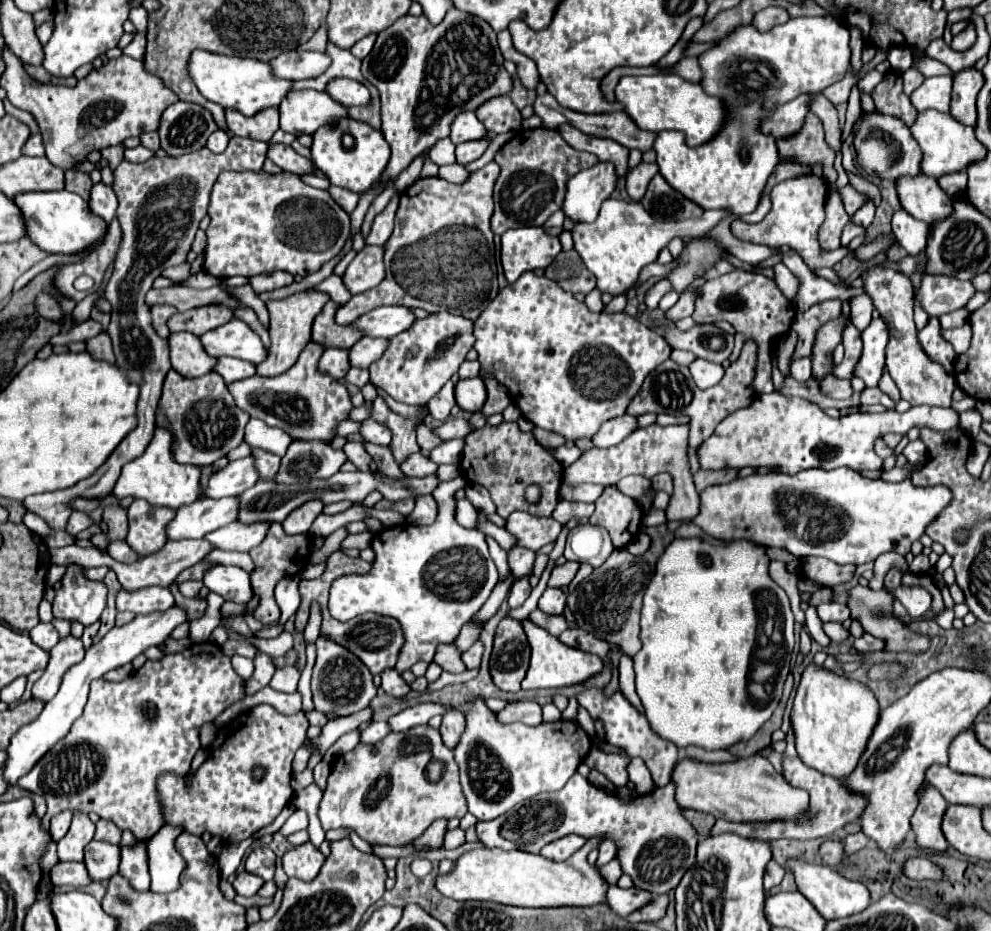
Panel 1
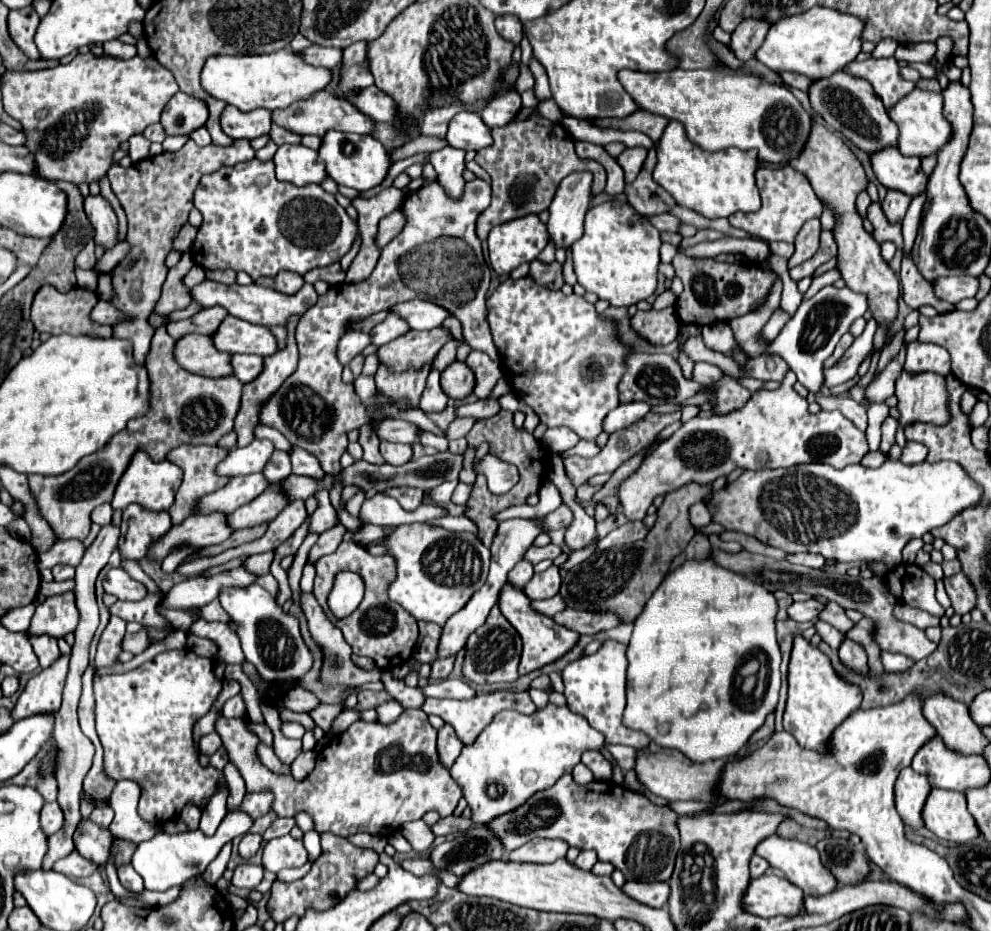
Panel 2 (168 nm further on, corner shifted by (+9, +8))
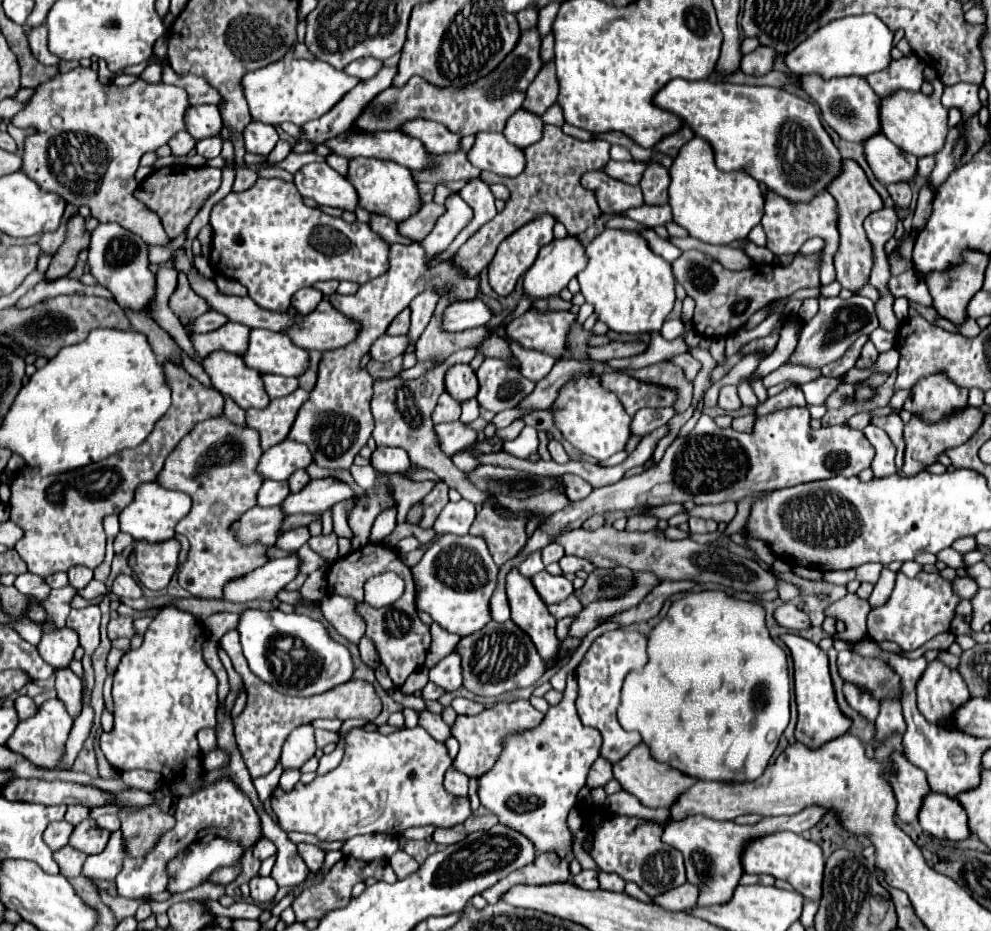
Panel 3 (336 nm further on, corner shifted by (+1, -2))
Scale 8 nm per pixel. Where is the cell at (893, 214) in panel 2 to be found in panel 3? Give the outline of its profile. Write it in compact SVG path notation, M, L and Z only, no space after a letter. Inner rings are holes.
M898 182L898 184L888 184L886 186L892 200L896 202L898 208L908 208L910 200L912 200L912 192L910 192L910 186L906 182Z

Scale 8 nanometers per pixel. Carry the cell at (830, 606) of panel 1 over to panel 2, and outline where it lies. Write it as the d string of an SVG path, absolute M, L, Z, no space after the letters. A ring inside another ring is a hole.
M810 598L806 602L794 602L788 608L788 616L796 622L806 622L806 620L816 620L818 614L824 610L824 602L818 602L816 598Z

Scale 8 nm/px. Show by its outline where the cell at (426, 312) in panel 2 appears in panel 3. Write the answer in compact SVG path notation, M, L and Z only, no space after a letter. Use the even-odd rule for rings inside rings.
M478 298L462 300L452 304L448 312L444 312L444 328L448 330L466 330L476 326L486 326L492 318L492 310Z

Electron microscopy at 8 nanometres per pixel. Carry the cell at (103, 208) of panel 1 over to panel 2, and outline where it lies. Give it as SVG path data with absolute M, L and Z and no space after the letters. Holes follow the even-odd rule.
M98 194L98 196L88 196L84 200L84 210L88 220L94 226L94 240L96 244L104 244L104 248L112 248L116 244L116 234L118 234L118 220L116 214L110 206L110 202Z

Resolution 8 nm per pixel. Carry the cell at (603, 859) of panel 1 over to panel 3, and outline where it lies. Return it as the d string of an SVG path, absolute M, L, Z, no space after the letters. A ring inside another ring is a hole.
M582 870L578 876L572 878L572 882L582 890L596 890L598 888L598 874L594 870Z

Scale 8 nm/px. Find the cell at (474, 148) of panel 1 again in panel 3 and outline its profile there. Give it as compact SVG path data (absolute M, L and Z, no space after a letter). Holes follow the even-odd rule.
M452 194L446 200L446 208L448 208L446 214L440 216L440 220L436 222L436 226L432 228L432 232L420 242L428 258L438 256L440 252L444 252L452 244L452 240L458 236L458 232L472 218L470 206L458 194Z

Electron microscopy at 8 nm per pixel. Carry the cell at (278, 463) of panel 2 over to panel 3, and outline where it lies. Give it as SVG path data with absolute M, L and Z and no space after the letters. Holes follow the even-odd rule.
M304 470L304 472L294 472L288 482L290 482L290 490L292 490L292 492L300 492L300 490L310 482L310 476L308 476L306 470Z

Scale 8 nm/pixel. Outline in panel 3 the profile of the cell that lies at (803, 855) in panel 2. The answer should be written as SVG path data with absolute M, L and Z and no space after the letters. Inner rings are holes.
M774 832L748 842L742 850L740 860L746 874L770 874L774 878L790 882L794 890L800 892L806 900L820 900L824 854L816 842L792 832Z

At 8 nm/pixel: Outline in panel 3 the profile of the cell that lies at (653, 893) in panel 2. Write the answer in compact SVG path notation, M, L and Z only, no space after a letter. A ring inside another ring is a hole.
M684 884L680 888L674 888L672 892L666 892L666 894L660 894L654 898L656 904L664 906L664 908L672 908L672 910L686 910L686 908L692 908L696 906L698 902L698 896L700 896L700 888L694 886L694 884Z

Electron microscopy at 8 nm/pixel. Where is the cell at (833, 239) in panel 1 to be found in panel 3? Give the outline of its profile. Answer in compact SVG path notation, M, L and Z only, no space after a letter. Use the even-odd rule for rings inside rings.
M688 250L682 252L674 262L672 262L672 274L676 282L680 282L686 290L686 294L696 302L694 310L694 328L708 338L714 336L728 336L734 334L740 326L748 322L748 318L764 308L766 304L786 298L794 294L796 290L810 286L818 288L818 262L820 254L812 256L796 256L792 264L788 266L776 266L776 264L752 264L746 270L732 272L726 270L716 258L706 256L700 250Z

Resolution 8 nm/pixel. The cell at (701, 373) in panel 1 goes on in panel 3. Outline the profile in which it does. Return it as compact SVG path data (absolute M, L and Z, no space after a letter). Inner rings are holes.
M724 386L720 390L720 398L718 398L718 406L726 412L732 412L732 410L740 410L742 408L742 402L738 398L738 392L736 392L736 386Z

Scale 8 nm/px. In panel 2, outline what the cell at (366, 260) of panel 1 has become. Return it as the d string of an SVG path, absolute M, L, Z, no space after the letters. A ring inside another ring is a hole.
M394 210L392 214L388 214L386 218L380 220L378 224L378 232L376 232L376 246L382 250L394 236L398 236L398 232L404 228L404 214L402 210Z

